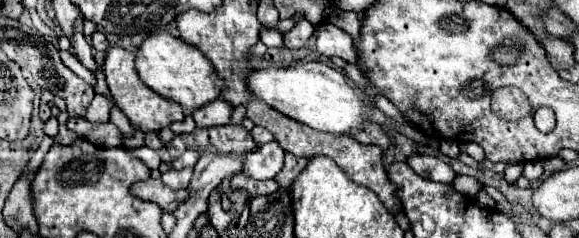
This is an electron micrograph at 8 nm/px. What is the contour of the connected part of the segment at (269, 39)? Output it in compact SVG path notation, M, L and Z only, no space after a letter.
M263 27L260 31L260 40L269 47L284 46L283 34L280 32Z

